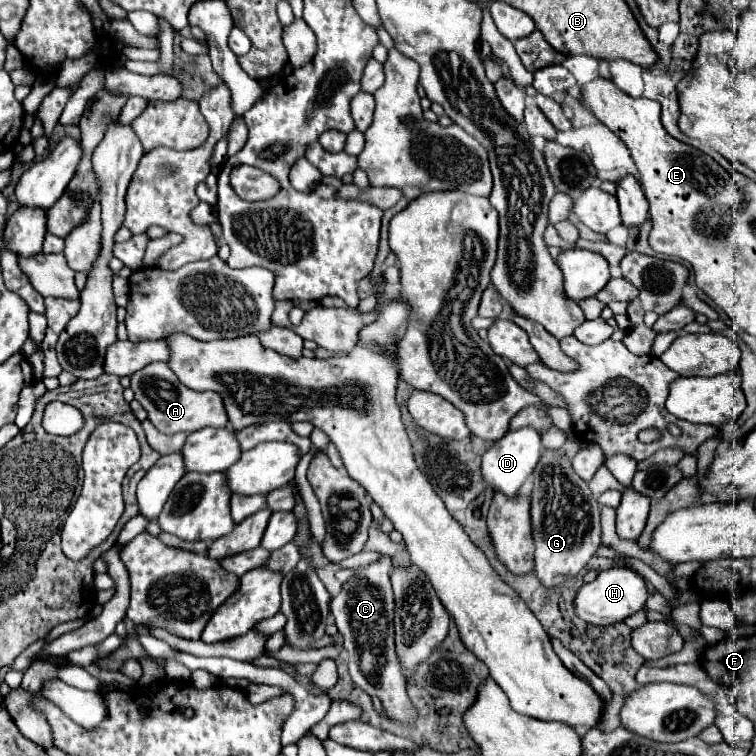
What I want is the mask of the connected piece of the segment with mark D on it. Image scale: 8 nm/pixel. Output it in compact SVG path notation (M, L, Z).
M515 430L507 432L501 440L493 442L491 448L487 448L481 462L481 474L491 492L501 492L507 496L517 494L517 490L525 484L525 480L535 470L535 464L539 462L539 440L541 438L535 430Z

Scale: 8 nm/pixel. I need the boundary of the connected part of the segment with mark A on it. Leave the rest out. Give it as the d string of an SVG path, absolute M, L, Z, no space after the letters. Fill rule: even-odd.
M151 362L151 366L145 366L143 370L135 372L131 376L131 388L135 392L135 400L139 400L141 406L147 410L153 426L163 434L195 432L207 426L223 428L229 424L227 412L225 412L225 406L219 394L197 392L197 390L183 386L165 362Z

